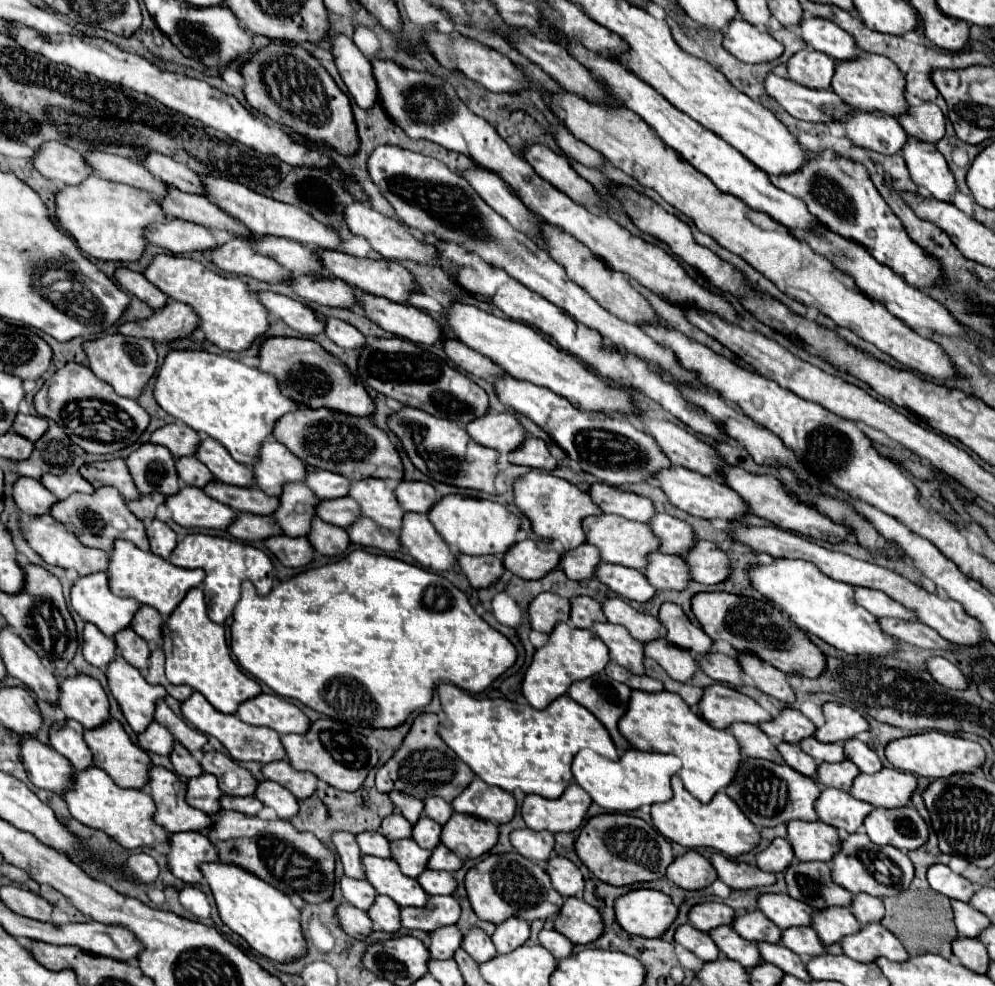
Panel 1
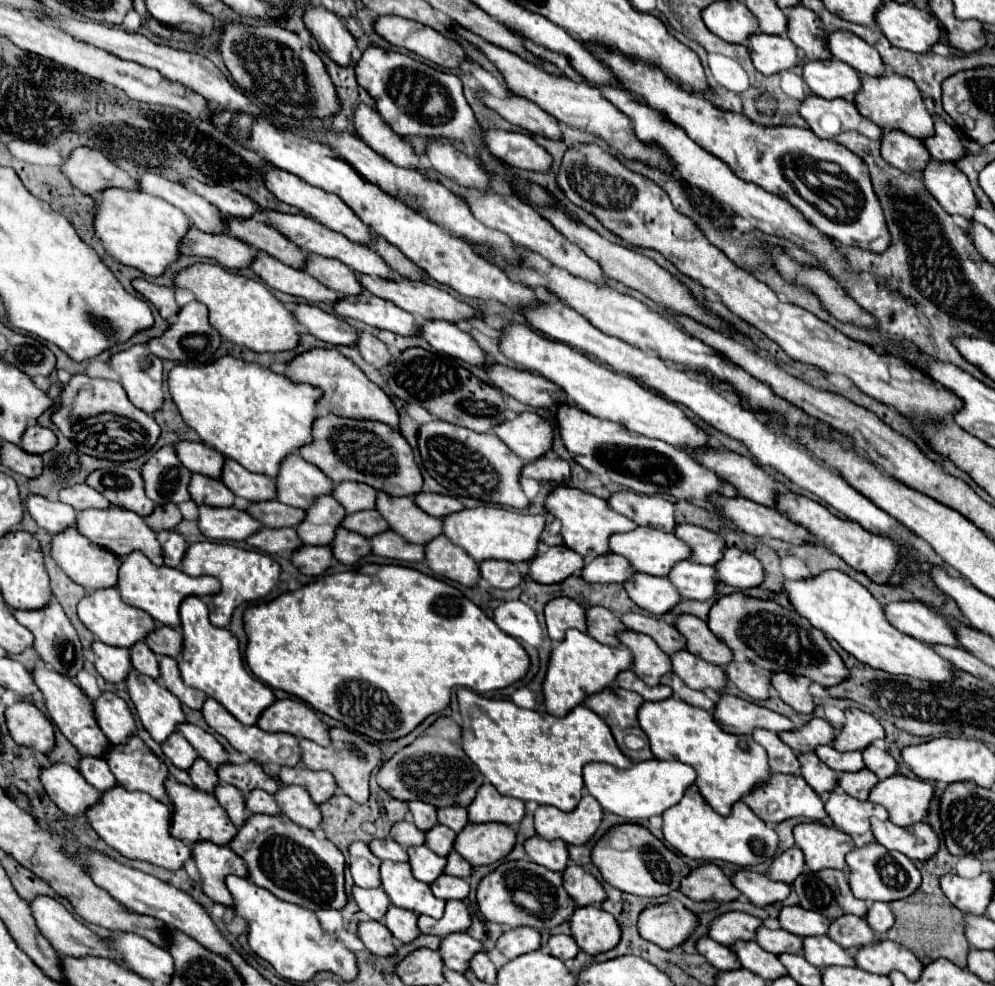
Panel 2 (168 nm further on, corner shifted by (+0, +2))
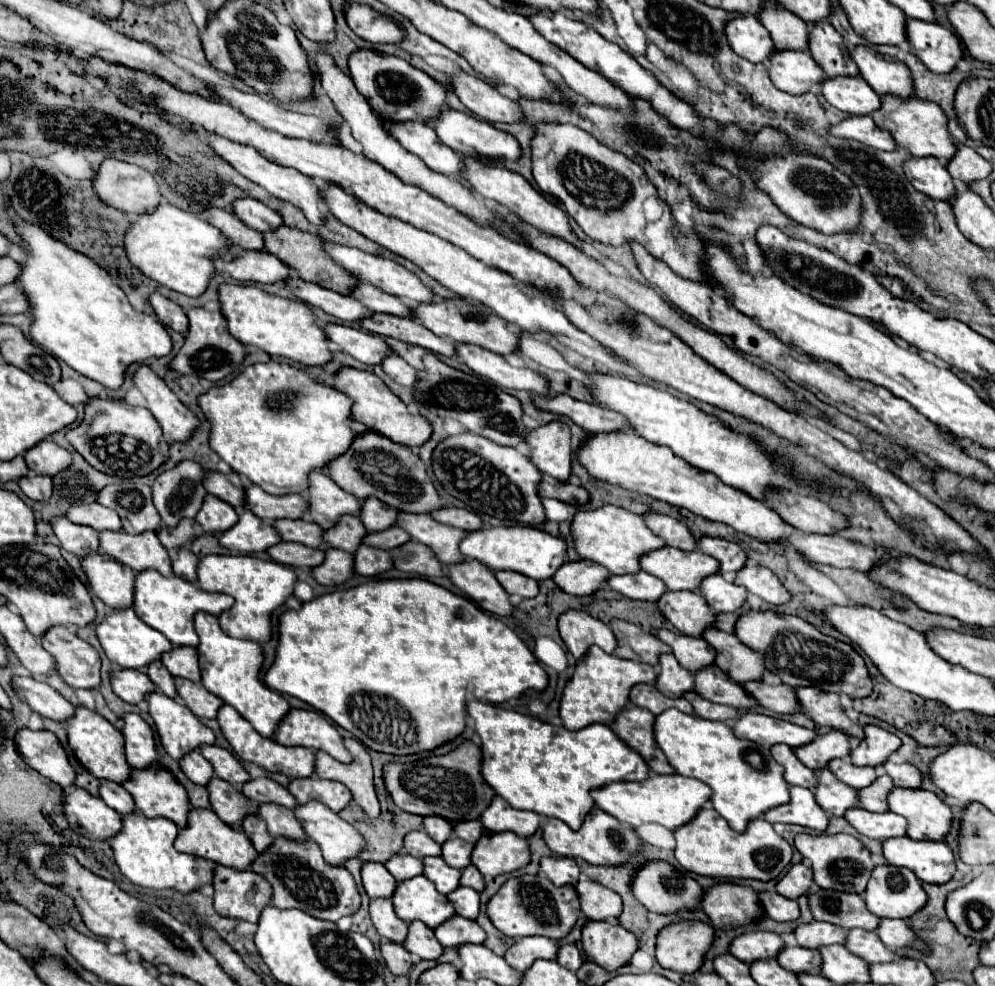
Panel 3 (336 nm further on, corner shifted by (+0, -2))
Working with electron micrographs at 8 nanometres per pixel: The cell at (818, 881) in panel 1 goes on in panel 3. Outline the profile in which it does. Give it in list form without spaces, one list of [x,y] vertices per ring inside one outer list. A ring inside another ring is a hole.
[[[817,891],[809,895],[811,913],[817,921],[833,923],[843,929],[865,929],[875,931],[879,925],[879,917],[869,913],[865,901],[853,893],[833,893],[833,891]]]

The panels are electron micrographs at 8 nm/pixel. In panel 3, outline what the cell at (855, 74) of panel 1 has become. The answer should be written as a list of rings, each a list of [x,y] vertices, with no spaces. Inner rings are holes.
[[[883,95],[881,103],[883,103],[881,109],[877,113],[873,113],[871,117],[877,121],[877,125],[881,129],[887,129],[895,137],[899,147],[907,149],[913,157],[935,157],[939,161],[953,159],[957,145],[953,143],[951,133],[947,129],[949,119],[937,105],[933,105],[931,101],[921,101],[917,97],[903,101],[893,95]]]

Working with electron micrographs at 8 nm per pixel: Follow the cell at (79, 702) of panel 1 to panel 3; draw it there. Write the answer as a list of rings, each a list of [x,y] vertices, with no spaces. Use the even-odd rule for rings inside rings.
[[[135,713],[123,715],[123,721],[125,721],[123,737],[125,737],[125,751],[129,765],[133,769],[143,771],[153,763],[159,763],[153,729]]]

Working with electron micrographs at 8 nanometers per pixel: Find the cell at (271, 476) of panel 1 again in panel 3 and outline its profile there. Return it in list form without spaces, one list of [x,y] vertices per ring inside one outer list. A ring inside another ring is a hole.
[[[313,473],[313,477],[309,477],[307,501],[309,519],[323,529],[335,527],[343,515],[357,515],[361,509],[361,501],[337,487],[327,473]]]

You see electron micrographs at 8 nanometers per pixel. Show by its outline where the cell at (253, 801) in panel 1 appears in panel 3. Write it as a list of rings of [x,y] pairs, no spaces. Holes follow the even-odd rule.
[[[265,803],[259,807],[259,813],[265,819],[271,837],[285,837],[289,841],[305,841],[307,839],[301,823],[297,821],[293,811],[285,809],[281,805],[275,805],[275,803]]]

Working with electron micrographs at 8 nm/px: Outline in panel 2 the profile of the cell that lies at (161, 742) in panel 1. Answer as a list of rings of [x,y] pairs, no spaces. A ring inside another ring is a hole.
[[[171,733],[171,737],[165,739],[165,743],[161,743],[161,749],[171,759],[173,765],[185,771],[197,759],[197,751],[187,743],[187,739],[181,733]]]

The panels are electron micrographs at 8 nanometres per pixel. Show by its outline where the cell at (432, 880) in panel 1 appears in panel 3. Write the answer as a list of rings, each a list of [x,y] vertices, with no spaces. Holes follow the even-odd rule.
[[[459,887],[457,891],[449,893],[449,901],[453,903],[457,915],[475,921],[479,915],[479,893],[469,887]]]

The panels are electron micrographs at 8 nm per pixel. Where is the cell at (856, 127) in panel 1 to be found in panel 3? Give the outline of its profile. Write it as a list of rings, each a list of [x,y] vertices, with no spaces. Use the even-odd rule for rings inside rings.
[[[911,157],[903,169],[909,183],[913,183],[917,191],[929,195],[931,199],[939,199],[947,203],[953,201],[953,195],[955,195],[953,177],[949,175],[947,167],[941,165],[937,159]]]

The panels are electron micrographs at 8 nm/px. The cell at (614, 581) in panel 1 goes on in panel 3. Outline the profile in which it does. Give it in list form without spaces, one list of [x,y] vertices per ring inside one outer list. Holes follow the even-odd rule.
[[[665,593],[657,603],[665,617],[685,635],[703,637],[705,629],[713,627],[717,613],[709,607],[701,593]]]

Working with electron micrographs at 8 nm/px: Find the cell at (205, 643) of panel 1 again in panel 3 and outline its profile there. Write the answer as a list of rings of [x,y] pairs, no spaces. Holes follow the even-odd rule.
[[[197,613],[195,615],[195,631],[201,639],[199,643],[199,665],[203,671],[203,687],[209,689],[213,695],[221,697],[227,705],[235,707],[249,723],[255,725],[259,735],[273,737],[281,719],[289,713],[291,705],[273,689],[263,683],[261,669],[263,669],[263,649],[259,643],[251,643],[245,639],[229,637],[215,615]]]

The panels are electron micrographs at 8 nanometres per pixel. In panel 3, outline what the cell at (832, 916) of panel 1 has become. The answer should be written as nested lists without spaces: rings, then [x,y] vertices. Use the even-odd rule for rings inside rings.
[[[861,929],[849,931],[845,947],[851,953],[855,953],[857,957],[865,959],[867,963],[889,963],[889,961],[897,959],[897,955],[881,943],[877,933],[869,933],[869,931],[861,931]]]

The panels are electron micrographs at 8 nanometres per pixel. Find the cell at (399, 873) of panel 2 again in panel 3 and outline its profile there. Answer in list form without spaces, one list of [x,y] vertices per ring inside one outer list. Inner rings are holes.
[[[423,875],[413,877],[409,881],[401,881],[391,901],[395,905],[395,913],[403,921],[411,923],[419,919],[431,929],[439,927],[455,915],[455,909],[449,899],[441,895],[435,885]]]

